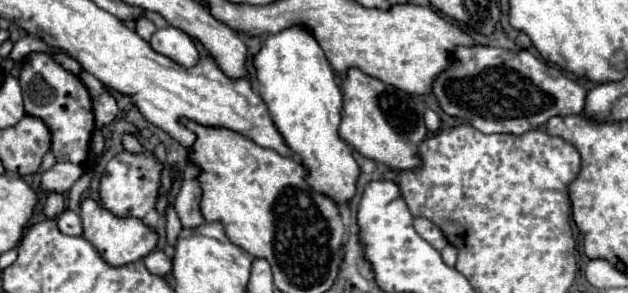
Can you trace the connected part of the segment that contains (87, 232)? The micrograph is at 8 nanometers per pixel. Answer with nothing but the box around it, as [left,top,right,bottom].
[80,197,158,267]

